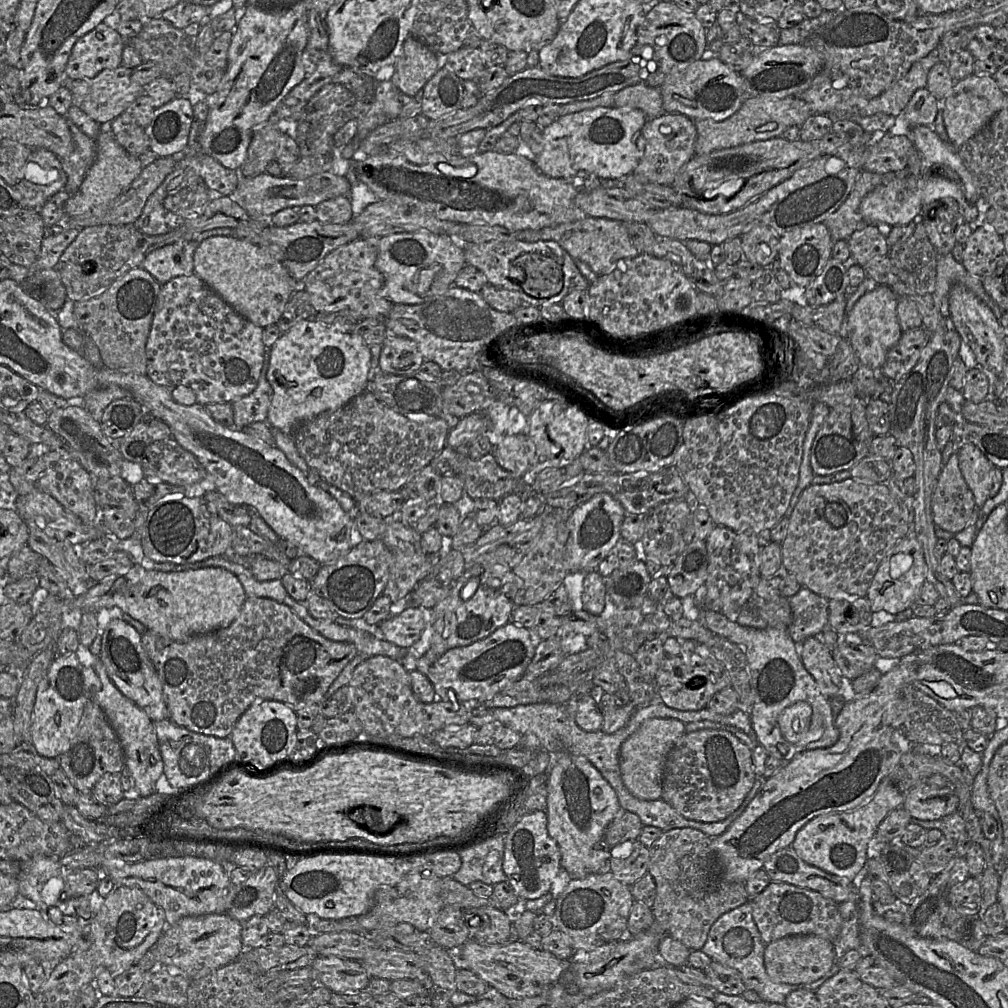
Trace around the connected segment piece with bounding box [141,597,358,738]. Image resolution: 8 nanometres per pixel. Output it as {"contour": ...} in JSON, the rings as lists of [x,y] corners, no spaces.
{"contour":[[[247,597],[238,617],[225,629],[195,635],[184,642],[175,642],[149,629],[141,637],[161,681],[168,719],[192,732],[218,738],[230,737],[240,716],[260,700],[277,700],[299,711],[323,699],[344,667],[358,654],[353,644],[326,639],[287,605],[259,597]]]}

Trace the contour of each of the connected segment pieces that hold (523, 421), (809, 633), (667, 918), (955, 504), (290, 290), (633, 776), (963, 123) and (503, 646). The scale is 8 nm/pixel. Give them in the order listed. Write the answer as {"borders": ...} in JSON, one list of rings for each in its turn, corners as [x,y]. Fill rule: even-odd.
{"borders":[[[[494,397],[494,401],[485,410],[476,413],[482,413],[485,416],[487,416],[490,420],[490,429],[484,435],[488,436],[493,448],[496,447],[506,435],[526,434],[528,436],[529,417],[523,414],[517,407],[501,402],[495,399],[495,397]]],[[[802,587],[788,600],[792,613],[788,632],[796,644],[809,637],[820,636],[822,631],[829,628],[828,599]]],[[[684,827],[664,831],[651,847],[646,847],[638,839],[631,842],[631,853],[624,859],[610,857],[610,871],[615,878],[631,887],[647,872],[656,884],[656,897],[651,907],[658,930],[682,942],[690,950],[701,950],[708,938],[710,928],[724,913],[749,901],[745,883],[728,881],[723,877],[710,836],[698,829]]],[[[953,454],[943,466],[931,505],[936,527],[955,534],[968,525],[976,503],[961,473],[957,454]]],[[[218,235],[204,240],[194,254],[192,274],[202,279],[240,315],[263,329],[279,321],[291,296],[303,283],[297,282],[266,246],[236,235]]],[[[672,718],[645,721],[620,747],[619,761],[623,783],[627,790],[642,800],[662,798],[664,764],[675,743],[686,733],[685,724]]],[[[967,74],[951,84],[940,103],[940,121],[952,146],[960,146],[983,128],[997,112],[1003,93],[992,76]]],[[[510,621],[468,646],[447,650],[442,644],[431,644],[426,654],[417,660],[416,670],[429,679],[441,701],[483,703],[523,677],[535,649],[534,630]]]]}

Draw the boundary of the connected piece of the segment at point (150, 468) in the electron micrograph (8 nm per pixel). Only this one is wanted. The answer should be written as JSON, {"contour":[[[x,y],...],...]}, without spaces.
{"contour":[[[173,438],[153,441],[142,467],[148,479],[175,486],[190,487],[209,480],[203,465]]]}

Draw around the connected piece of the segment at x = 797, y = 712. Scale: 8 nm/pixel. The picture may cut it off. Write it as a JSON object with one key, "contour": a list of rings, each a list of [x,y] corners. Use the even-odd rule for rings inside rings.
{"contour":[[[796,702],[779,715],[778,724],[784,737],[798,743],[806,736],[812,716],[812,707],[807,702]]]}

